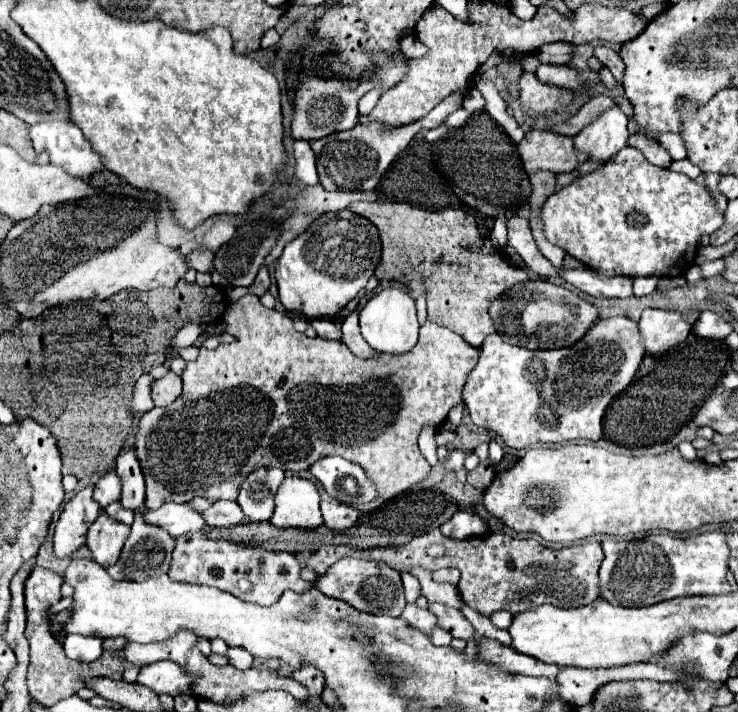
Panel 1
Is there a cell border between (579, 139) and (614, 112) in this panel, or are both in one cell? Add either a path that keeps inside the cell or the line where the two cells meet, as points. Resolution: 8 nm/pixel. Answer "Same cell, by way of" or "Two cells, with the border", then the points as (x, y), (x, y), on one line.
Same cell, by way of (598, 126)

